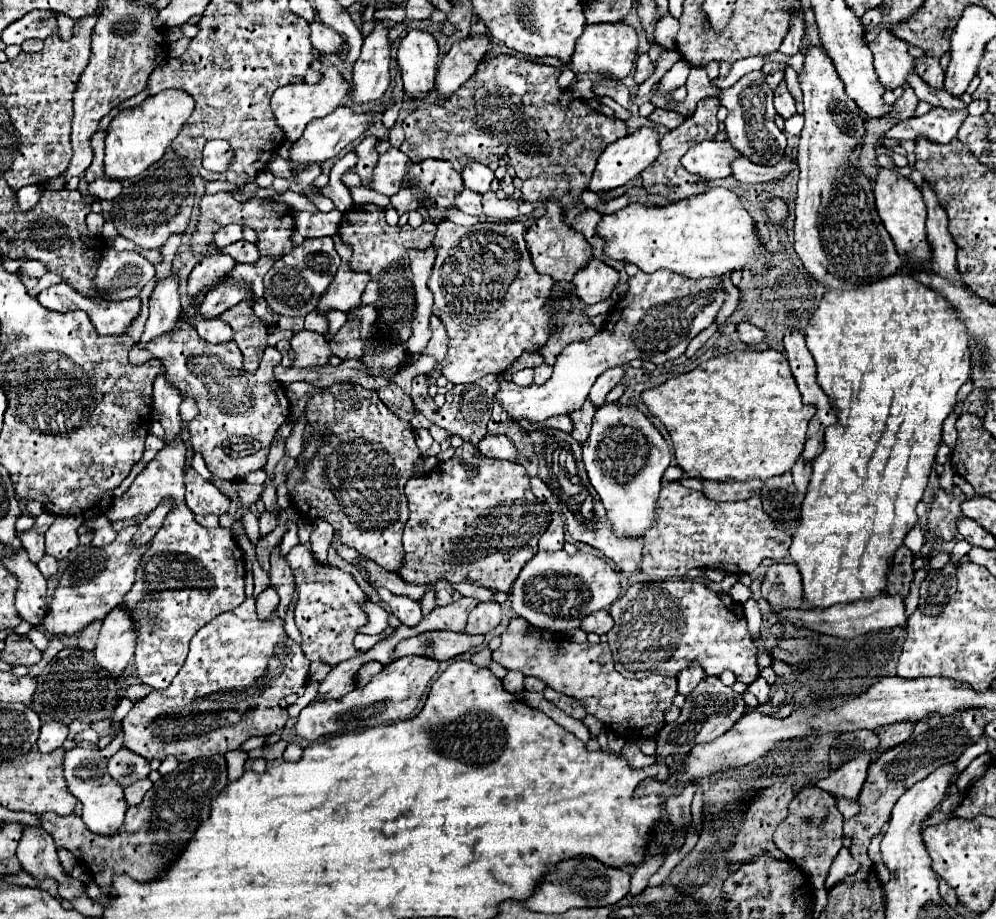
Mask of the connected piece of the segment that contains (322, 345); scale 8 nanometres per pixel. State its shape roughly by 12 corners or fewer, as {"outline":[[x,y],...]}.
{"outline":[[294,333],[292,367],[326,365],[332,355],[324,335]]}

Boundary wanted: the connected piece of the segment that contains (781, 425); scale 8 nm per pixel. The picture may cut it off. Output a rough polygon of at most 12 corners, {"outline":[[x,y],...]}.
{"outline":[[774,349],[646,389],[686,477],[790,471],[816,411]]}

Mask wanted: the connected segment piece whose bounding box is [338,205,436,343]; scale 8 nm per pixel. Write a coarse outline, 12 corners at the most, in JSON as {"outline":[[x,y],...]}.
{"outline":[[384,211],[344,213],[338,235],[352,271],[368,271],[362,303],[406,343],[412,319],[408,249],[436,225],[388,225]]}

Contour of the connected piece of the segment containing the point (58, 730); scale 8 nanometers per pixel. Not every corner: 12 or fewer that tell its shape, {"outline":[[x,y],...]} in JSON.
{"outline":[[64,723],[42,725],[36,745],[40,753],[62,747],[68,739]]}

